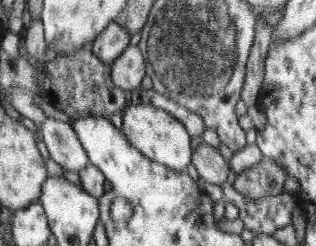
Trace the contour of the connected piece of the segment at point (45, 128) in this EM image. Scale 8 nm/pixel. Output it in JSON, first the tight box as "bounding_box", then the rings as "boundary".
{"bounding_box":[41,117,91,171],"boundary":[[[47,117],[42,122],[41,131],[50,158],[62,169],[80,171],[91,163],[71,124]]]}

